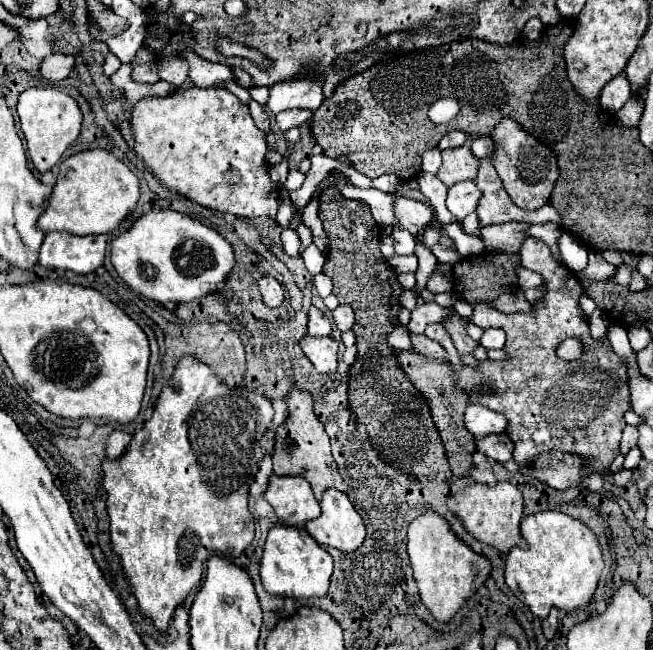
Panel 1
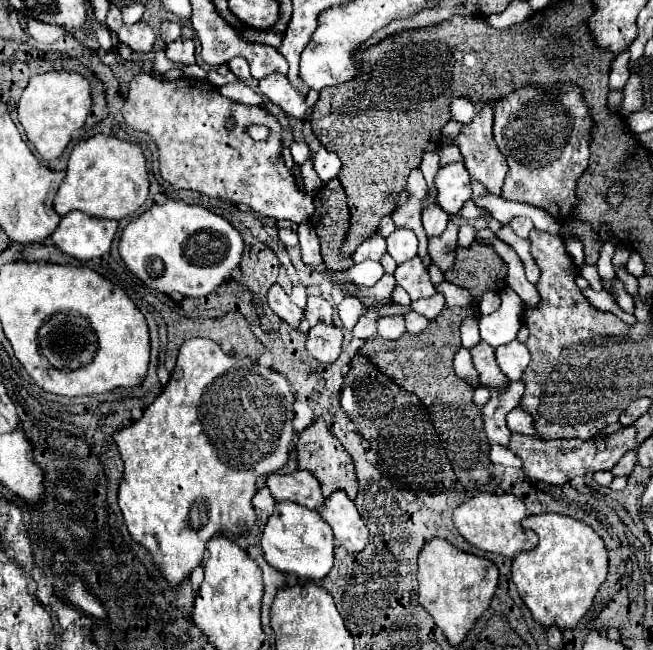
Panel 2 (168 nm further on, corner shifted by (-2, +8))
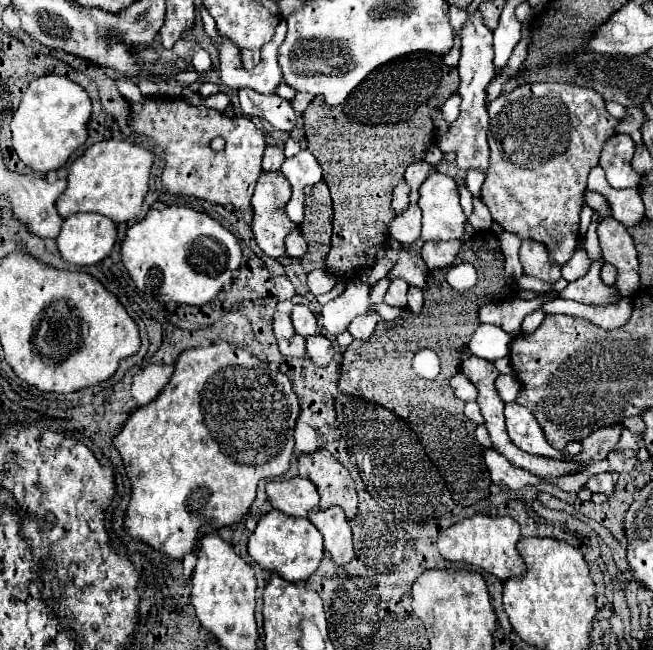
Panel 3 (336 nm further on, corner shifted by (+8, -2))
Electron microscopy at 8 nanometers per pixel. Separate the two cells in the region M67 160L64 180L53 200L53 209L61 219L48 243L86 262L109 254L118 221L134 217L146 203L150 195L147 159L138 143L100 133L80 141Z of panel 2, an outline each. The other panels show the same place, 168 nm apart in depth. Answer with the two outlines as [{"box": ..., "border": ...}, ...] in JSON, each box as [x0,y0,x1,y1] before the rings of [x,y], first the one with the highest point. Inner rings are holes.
[{"box":[53,134,149,222],"border":[[[95,134],[88,139],[80,141],[70,153],[64,180],[53,200],[53,209],[60,217],[69,212],[81,211],[98,219],[111,219],[117,222],[128,216],[134,217],[149,197],[149,170],[147,159],[141,146],[131,140],[120,140],[114,135]]]},{"box":[48,212,118,262],"border":[[[69,212],[61,217],[48,243],[61,253],[86,262],[109,254],[118,226],[116,220]]]}]

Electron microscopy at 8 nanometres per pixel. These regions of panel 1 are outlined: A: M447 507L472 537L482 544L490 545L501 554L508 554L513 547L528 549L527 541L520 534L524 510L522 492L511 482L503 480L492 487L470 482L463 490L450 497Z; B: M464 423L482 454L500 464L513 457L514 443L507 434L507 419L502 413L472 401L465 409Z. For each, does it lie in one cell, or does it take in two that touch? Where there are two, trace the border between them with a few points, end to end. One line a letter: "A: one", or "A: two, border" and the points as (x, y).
A: one
B: two, border (506, 432), (487, 434), (476, 441)

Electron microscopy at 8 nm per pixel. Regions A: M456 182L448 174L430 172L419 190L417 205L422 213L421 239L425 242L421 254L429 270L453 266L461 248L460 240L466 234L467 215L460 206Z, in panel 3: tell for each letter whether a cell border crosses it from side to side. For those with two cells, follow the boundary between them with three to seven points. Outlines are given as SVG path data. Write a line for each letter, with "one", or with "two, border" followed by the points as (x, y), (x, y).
A: two, border (459, 241), (457, 239), (444, 239), (441, 241), (428, 240), (425, 242)

